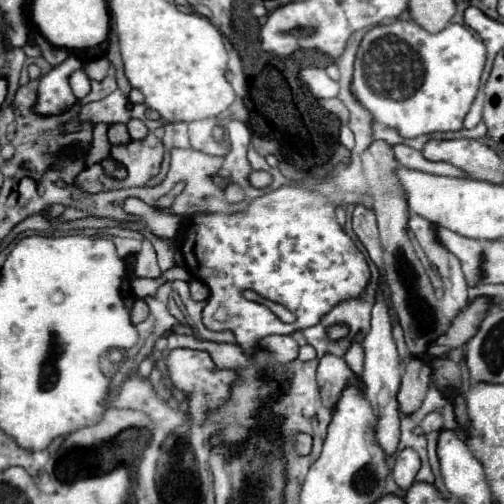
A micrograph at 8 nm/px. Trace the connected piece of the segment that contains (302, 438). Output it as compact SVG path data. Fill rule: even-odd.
M294 434L294 446L298 454L308 454L308 450L312 450L312 438L308 438L308 434Z

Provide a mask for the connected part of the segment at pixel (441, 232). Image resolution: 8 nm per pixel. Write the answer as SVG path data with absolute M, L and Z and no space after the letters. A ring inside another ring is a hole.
M436 226L438 232L438 240L452 252L458 256L464 276L468 280L468 286L476 286L480 282L480 262L482 262L482 252L484 252L484 242L480 240L472 240L472 238L464 238L458 236L442 226Z

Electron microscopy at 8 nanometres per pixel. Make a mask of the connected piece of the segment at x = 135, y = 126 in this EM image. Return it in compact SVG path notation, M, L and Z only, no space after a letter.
M130 120L126 126L128 126L128 132L130 132L132 140L144 140L148 136L148 128L140 120Z

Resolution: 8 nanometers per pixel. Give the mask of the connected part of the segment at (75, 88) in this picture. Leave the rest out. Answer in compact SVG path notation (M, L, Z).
M76 70L76 72L72 72L72 76L70 76L70 88L72 88L72 92L74 92L74 96L80 100L80 98L84 98L88 92L90 92L90 78L86 76L86 72L84 70Z

